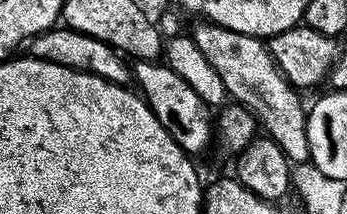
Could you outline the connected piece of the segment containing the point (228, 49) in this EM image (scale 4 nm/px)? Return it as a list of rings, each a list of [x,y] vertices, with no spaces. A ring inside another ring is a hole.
[[[200,23],[190,30],[192,42],[206,55],[210,67],[218,71],[229,98],[243,105],[256,118],[259,128],[273,137],[293,163],[309,160],[306,105],[300,102],[301,94],[282,75],[274,63],[267,44],[259,37],[224,29],[215,23]]]

